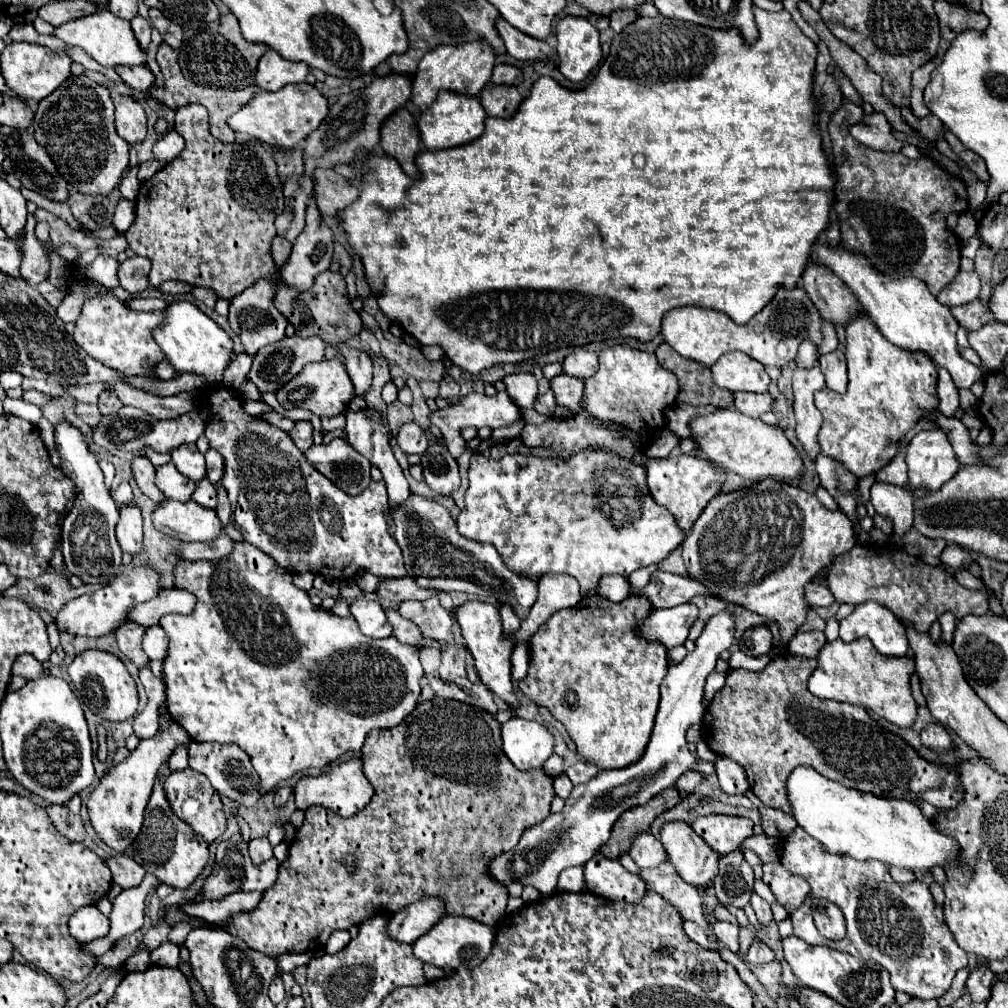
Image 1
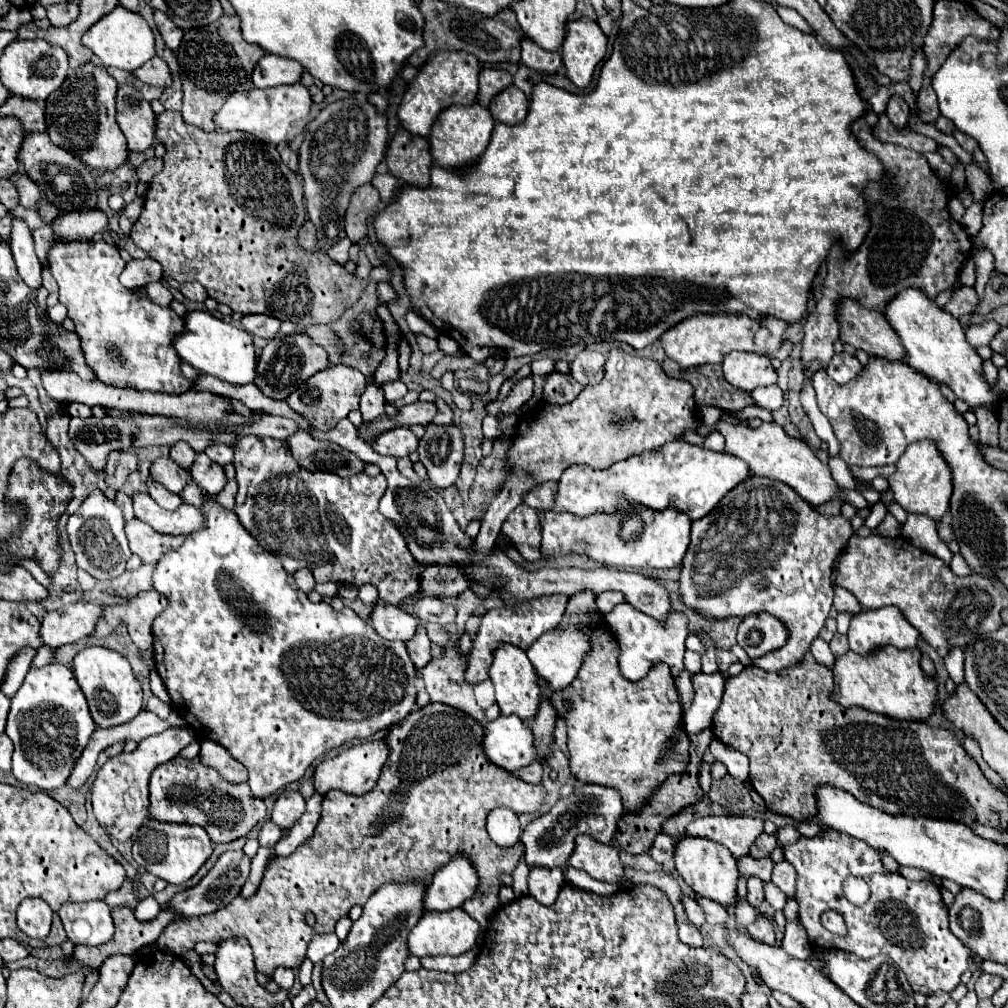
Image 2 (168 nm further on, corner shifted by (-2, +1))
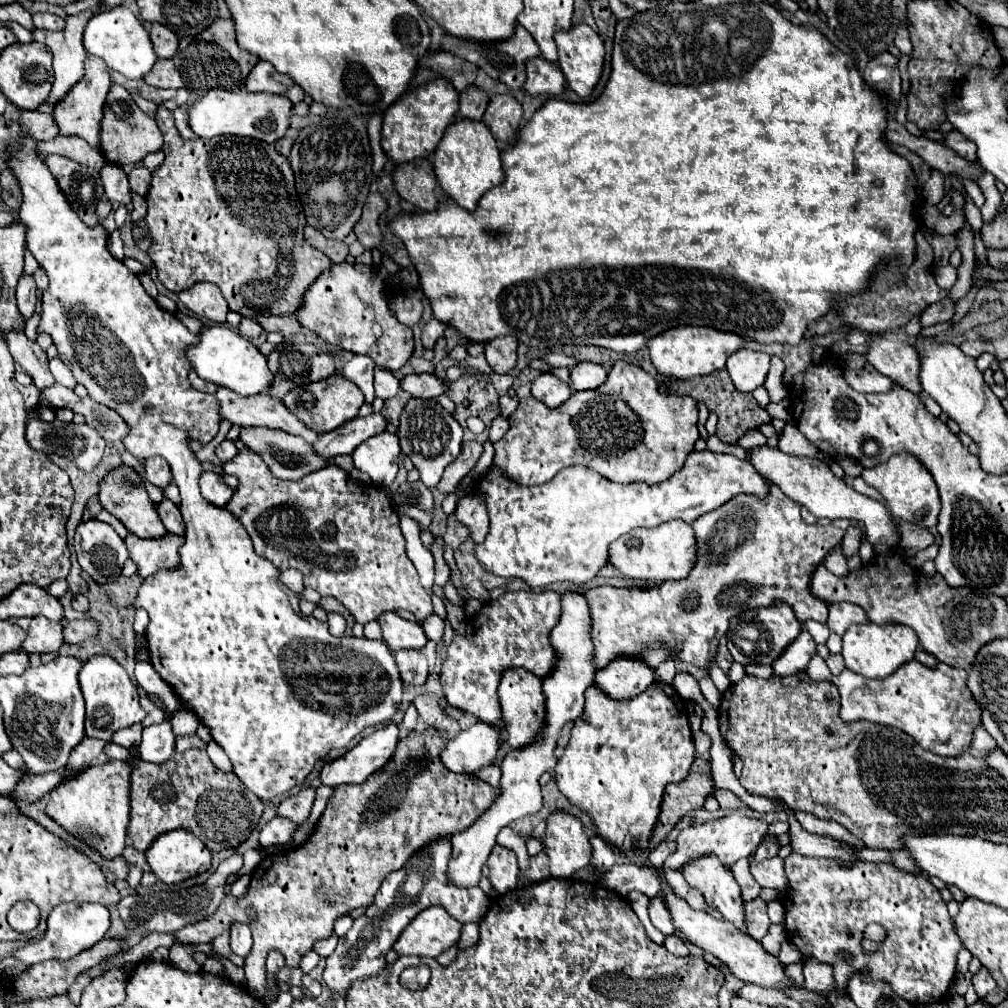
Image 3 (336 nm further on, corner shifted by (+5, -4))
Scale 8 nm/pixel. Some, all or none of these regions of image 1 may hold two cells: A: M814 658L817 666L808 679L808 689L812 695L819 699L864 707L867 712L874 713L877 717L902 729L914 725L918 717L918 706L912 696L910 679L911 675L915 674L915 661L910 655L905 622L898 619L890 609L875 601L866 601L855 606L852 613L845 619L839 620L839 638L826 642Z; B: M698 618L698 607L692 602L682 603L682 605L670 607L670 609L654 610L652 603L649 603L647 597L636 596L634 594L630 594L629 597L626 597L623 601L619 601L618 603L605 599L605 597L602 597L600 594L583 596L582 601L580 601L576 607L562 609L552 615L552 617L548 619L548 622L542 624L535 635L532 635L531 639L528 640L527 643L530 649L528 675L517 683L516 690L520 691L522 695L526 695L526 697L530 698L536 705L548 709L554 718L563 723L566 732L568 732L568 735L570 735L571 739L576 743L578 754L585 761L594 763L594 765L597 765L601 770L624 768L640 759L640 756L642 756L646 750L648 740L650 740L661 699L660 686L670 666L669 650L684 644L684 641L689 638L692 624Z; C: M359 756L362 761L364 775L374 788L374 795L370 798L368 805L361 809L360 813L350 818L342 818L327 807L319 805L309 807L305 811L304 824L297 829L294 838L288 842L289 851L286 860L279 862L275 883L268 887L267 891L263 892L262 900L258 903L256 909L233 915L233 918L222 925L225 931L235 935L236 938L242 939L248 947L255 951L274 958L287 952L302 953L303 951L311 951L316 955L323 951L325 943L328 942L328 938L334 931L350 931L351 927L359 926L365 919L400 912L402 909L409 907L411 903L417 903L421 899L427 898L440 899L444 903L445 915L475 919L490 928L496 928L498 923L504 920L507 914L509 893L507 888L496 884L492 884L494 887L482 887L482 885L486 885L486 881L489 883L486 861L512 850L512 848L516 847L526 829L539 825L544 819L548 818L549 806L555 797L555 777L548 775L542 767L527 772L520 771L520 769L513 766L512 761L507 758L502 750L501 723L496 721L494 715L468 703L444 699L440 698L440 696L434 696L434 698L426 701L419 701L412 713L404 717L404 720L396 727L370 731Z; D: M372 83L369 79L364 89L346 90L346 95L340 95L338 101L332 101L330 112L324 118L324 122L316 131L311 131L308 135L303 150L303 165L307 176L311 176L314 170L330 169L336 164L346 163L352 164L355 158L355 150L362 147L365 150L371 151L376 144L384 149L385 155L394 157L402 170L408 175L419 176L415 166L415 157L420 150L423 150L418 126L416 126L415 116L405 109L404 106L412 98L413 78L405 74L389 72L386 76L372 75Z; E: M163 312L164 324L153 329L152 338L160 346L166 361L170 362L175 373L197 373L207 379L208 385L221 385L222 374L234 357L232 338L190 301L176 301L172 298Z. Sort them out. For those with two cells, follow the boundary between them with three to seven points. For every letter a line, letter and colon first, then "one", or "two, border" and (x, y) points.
A: two, border (838, 638), (848, 642), (859, 637), (866, 637), (883, 654), (889, 656), (909, 655)
B: two, border (654, 610), (638, 626), (638, 631), (646, 638), (660, 641), (668, 650)
C: one
D: two, border (403, 108), (400, 107), (395, 110), (381, 123), (378, 131), (379, 142)
E: one

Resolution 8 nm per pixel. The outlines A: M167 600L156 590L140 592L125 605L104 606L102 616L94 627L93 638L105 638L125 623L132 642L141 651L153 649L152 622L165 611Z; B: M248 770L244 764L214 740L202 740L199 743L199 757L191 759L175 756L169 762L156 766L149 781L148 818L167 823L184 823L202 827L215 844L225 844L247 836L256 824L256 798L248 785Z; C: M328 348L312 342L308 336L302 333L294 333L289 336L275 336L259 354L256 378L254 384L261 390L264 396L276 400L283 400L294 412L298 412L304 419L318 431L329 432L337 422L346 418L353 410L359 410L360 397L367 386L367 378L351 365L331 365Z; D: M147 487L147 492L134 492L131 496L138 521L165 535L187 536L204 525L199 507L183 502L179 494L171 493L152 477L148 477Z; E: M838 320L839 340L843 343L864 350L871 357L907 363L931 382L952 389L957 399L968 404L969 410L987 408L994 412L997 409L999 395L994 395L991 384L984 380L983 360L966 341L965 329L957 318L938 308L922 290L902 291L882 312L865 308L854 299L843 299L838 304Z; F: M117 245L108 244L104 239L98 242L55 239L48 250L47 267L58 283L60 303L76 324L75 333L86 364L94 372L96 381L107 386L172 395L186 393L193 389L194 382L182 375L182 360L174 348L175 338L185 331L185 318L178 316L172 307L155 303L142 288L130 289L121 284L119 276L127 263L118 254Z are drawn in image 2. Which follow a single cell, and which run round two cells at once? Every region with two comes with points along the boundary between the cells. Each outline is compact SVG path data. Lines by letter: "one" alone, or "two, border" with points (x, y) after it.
A: one
B: two, border (199, 756), (227, 780), (235, 783), (247, 781)
C: two, border (330, 364), (300, 383), (284, 400)
D: two, border (148, 492), (157, 503), (166, 509), (176, 509), (183, 503)
E: two, border (883, 312), (886, 321), (898, 336), (898, 340), (905, 350), (905, 362)
F: one

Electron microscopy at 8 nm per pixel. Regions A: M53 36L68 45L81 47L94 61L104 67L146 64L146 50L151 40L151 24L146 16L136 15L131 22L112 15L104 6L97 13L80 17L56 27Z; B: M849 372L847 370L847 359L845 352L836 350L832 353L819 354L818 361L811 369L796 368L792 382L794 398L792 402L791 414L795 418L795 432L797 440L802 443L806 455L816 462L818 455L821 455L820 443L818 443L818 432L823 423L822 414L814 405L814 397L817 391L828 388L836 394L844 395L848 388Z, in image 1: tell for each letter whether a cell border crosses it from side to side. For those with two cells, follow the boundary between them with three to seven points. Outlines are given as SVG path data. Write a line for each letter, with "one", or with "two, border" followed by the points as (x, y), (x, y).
A: two, border (131, 22), (131, 31), (139, 46), (145, 52)
B: two, border (818, 361), (818, 368), (824, 377), (825, 387)

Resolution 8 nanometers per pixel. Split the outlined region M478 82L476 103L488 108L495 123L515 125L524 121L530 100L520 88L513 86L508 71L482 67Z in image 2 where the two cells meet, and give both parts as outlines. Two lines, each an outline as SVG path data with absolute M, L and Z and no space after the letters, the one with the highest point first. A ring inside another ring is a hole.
M482 67L478 77L479 88L476 103L487 107L499 92L507 86L513 85L513 77L508 71L495 69L493 67Z
M510 85L499 92L487 108L495 123L515 125L521 124L527 116L529 101L520 88Z

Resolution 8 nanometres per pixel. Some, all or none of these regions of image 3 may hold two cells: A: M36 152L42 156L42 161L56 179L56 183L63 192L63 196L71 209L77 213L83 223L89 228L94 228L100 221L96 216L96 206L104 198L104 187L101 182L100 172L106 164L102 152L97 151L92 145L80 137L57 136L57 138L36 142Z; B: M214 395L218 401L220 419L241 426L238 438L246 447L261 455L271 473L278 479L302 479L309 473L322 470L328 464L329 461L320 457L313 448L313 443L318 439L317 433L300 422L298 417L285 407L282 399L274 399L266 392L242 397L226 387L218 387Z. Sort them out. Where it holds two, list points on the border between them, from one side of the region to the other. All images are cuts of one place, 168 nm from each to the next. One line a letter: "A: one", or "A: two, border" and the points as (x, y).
A: two, border (42, 156), (49, 153), (60, 154), (85, 166), (90, 166), (99, 172)
B: two, border (241, 428), (243, 426), (265, 426), (282, 429), (300, 436), (312, 444)

